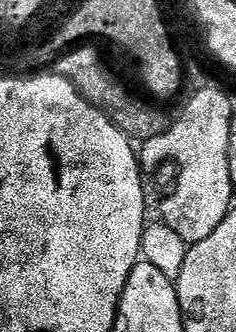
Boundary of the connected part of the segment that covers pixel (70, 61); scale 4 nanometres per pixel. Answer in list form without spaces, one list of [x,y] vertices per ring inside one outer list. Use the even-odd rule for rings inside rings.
[[[84,43],[73,47],[63,55],[55,58],[54,69],[61,77],[66,78],[75,89],[86,98],[91,105],[98,107],[123,133],[133,142],[143,143],[162,135],[169,127],[170,117],[167,117],[155,104],[149,103],[143,96],[135,97],[114,74],[108,70],[106,62],[100,58],[96,49],[91,49],[91,44]]]

